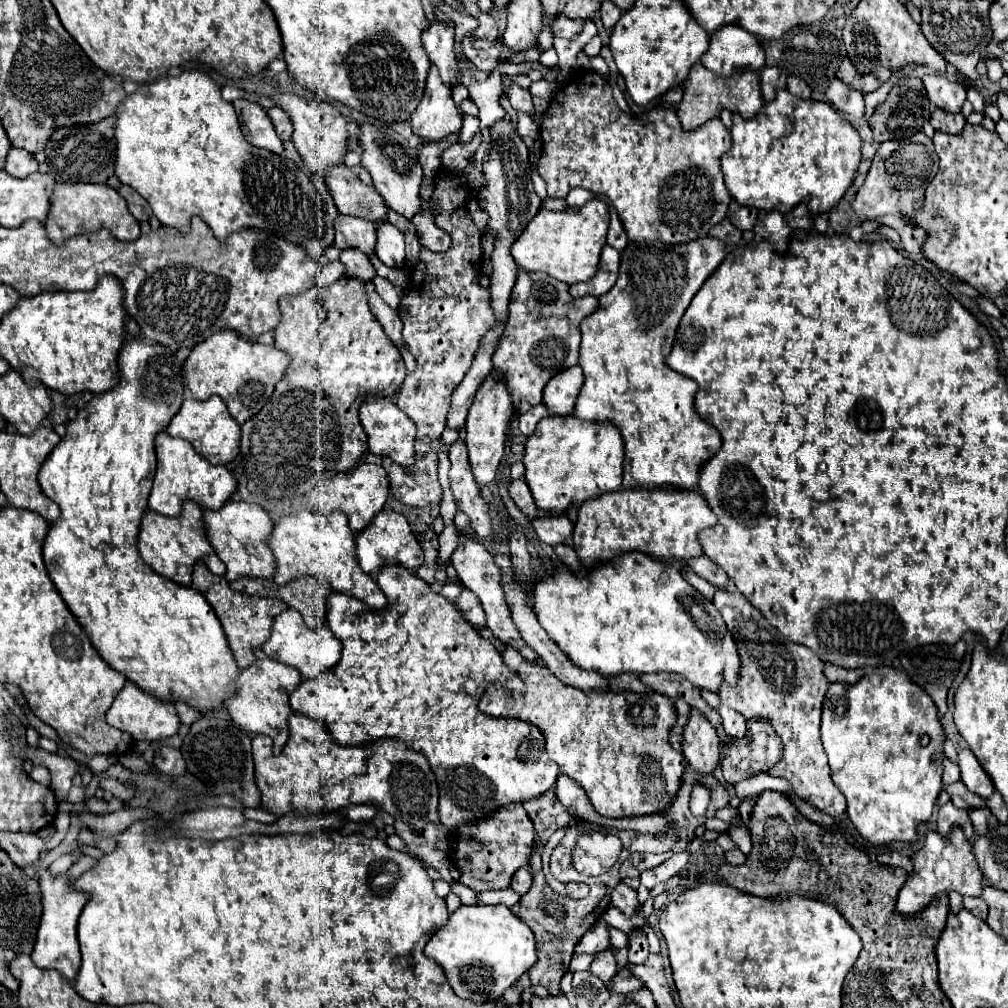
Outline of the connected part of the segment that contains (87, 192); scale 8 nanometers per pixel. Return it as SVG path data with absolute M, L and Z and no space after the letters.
M96 183L56 185L50 197L50 211L44 221L44 229L46 229L48 239L56 245L60 245L70 235L90 233L90 231L100 231L100 229L110 229L122 241L134 241L140 237L140 225L136 217L132 217L132 213L128 211L120 193L112 187L96 185Z

